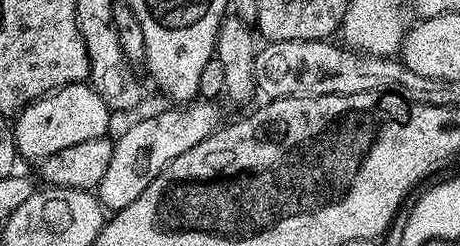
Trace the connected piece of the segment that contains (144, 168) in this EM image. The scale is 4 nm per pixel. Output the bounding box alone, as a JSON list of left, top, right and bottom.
[96,100,219,212]

